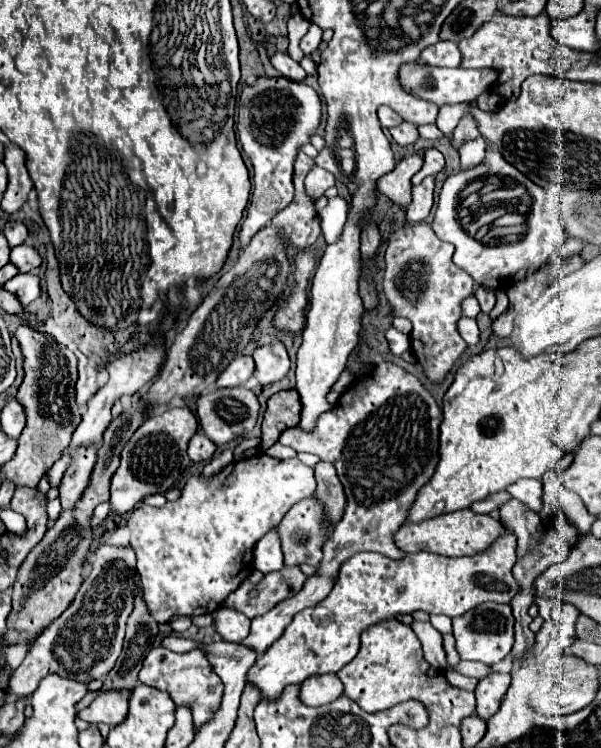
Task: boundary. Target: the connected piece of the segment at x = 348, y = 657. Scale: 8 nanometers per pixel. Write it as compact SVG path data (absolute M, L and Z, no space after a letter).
M506 527L506 533L476 557L444 557L420 551L404 553L402 559L390 559L382 553L356 553L340 567L330 595L318 605L300 611L282 637L258 657L248 671L248 681L262 691L262 697L278 697L290 683L298 685L310 675L340 671L356 657L360 635L380 621L412 615L414 611L458 617L486 601L510 603L518 591L512 577L516 545L515 535Z

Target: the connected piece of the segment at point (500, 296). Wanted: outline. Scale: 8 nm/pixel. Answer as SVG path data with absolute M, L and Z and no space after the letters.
M496 291L496 305L494 305L494 309L490 311L490 317L496 319L496 317L502 315L506 309L508 309L508 295L506 295L504 291Z

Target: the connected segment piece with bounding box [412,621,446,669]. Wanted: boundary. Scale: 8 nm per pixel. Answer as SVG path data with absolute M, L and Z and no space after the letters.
M414 621L412 629L422 643L426 661L430 665L436 665L438 669L446 669L446 653L442 647L442 635L430 623L422 623L422 621Z

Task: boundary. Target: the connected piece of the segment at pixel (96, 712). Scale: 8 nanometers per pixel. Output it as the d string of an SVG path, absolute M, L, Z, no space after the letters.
M104 691L98 695L84 711L78 713L80 719L88 723L106 723L110 727L118 725L126 717L126 701L128 701L128 691Z

